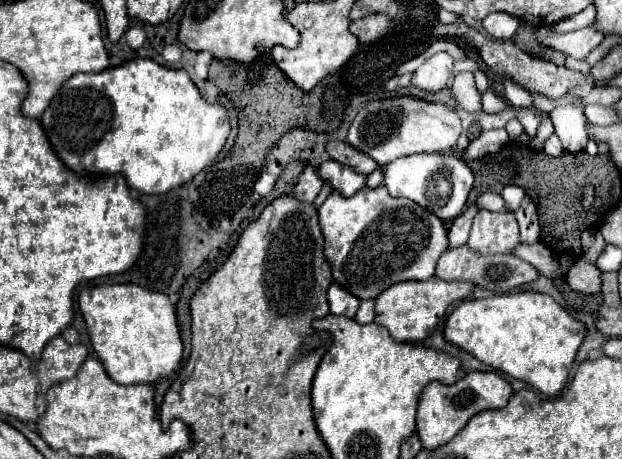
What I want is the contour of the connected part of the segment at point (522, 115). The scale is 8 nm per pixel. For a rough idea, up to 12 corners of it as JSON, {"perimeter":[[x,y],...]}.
{"perimeter":[[516,108],[530,142],[536,138],[540,114]]}

